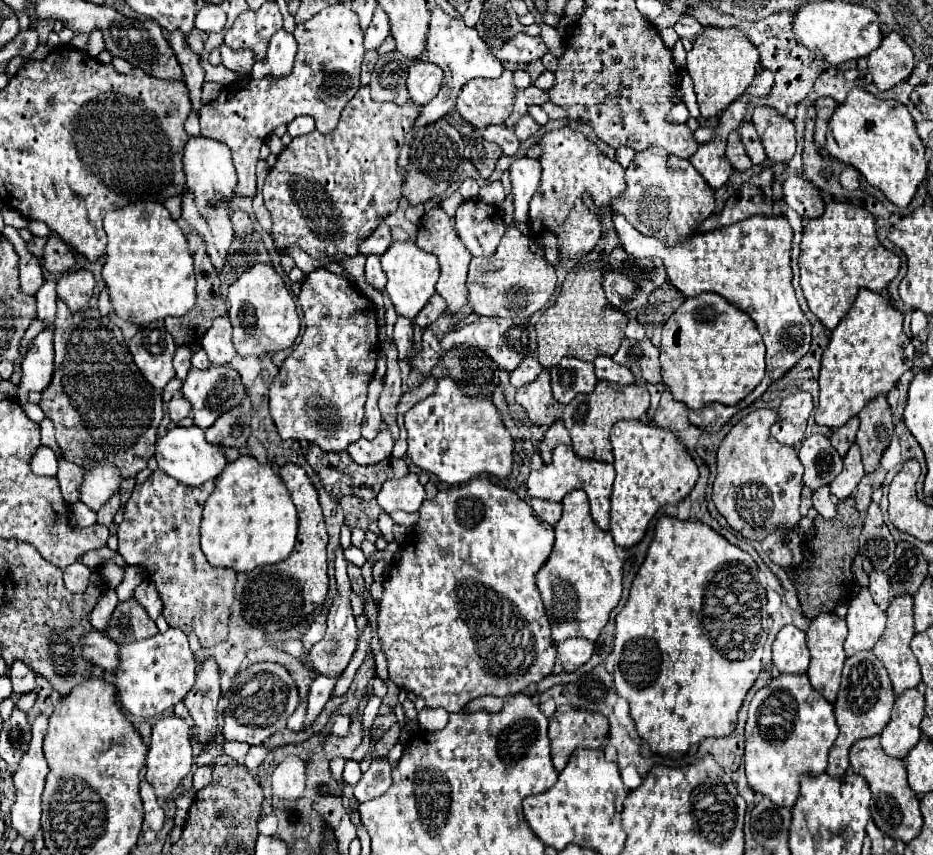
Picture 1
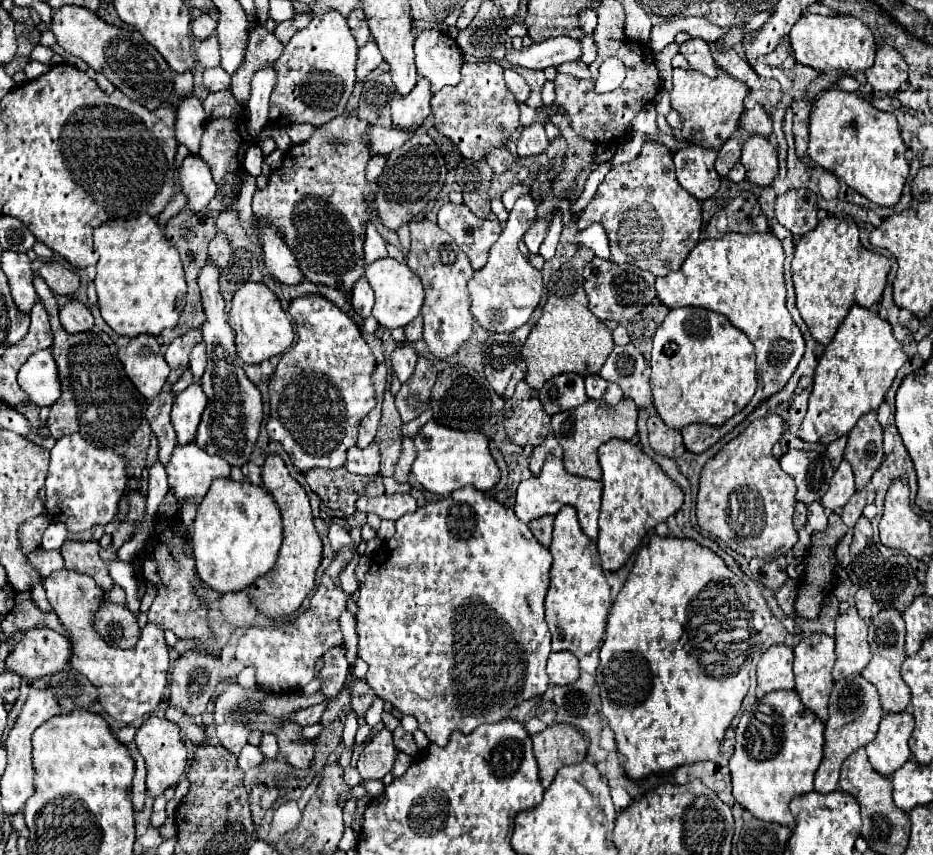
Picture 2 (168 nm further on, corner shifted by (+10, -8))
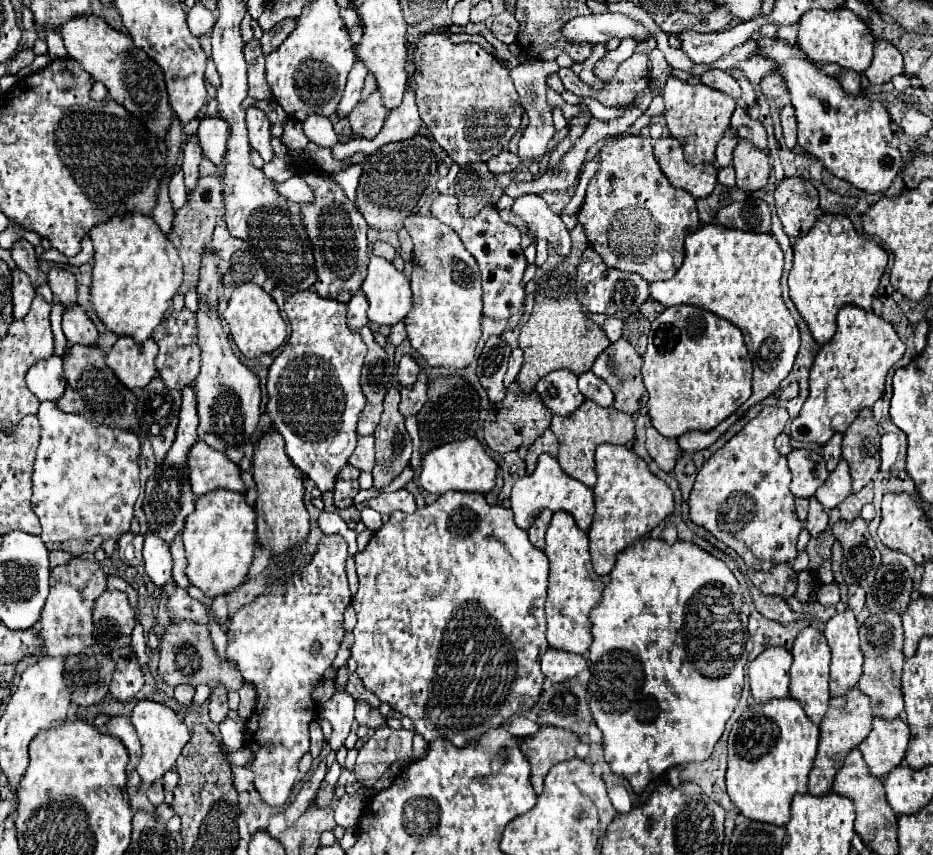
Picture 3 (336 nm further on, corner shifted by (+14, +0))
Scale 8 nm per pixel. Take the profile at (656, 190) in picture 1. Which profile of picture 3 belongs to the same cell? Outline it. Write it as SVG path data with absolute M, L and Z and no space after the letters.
M628 135L620 141L612 141L600 147L600 169L586 189L586 201L578 213L578 221L584 225L592 249L602 257L608 267L620 271L632 271L642 275L646 281L670 279L682 265L684 259L684 239L694 233L700 225L696 199L682 189L672 187L656 157L650 137Z

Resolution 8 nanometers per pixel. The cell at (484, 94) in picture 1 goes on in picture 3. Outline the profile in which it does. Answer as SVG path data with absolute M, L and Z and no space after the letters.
M428 33L416 43L414 49L416 71L410 75L410 87L416 91L416 101L424 125L430 129L438 145L452 157L452 161L464 165L474 161L488 161L496 153L508 147L510 137L520 127L522 105L514 83L510 81L508 67L494 55L486 53L478 43L452 43L446 35Z

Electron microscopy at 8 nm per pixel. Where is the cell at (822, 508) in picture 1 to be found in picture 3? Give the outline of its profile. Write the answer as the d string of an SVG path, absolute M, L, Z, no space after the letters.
M812 497L810 499L810 509L808 509L808 519L806 519L806 529L810 531L810 535L820 535L828 525L828 515L824 511L824 507Z

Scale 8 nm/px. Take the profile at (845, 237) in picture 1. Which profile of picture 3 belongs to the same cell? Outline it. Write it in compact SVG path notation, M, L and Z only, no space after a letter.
M824 213L818 223L796 241L794 265L788 275L790 299L820 345L832 339L836 329L836 313L840 307L856 305L866 311L872 307L872 299L886 263L886 251L878 243L858 237L852 221L844 215Z

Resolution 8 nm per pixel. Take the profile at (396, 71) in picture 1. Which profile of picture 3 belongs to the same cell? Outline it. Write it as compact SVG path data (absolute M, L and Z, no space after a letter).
M376 89L374 93L370 93L370 97L366 101L362 101L354 107L354 111L348 117L350 127L358 135L362 135L366 139L374 139L386 121L386 113L388 113L388 109L384 109L384 103L380 101L380 91Z

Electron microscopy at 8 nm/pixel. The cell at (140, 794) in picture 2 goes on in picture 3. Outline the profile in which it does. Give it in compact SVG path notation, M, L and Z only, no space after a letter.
M112 717L108 721L108 733L118 737L124 747L128 749L130 753L130 773L136 769L138 761L140 761L140 741L138 741L138 735L130 723L128 717Z

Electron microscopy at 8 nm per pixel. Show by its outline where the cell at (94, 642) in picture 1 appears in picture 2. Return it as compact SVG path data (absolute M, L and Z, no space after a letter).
M28 629L6 657L6 667L22 677L44 677L68 667L68 639L52 629Z

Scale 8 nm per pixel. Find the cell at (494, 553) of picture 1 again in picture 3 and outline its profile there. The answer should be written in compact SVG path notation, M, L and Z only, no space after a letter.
M448 491L442 493L432 505L416 509L412 515L394 511L370 539L362 553L354 555L356 571L358 571L358 593L352 597L352 607L358 615L358 625L354 627L354 647L352 657L358 663L358 677L364 687L374 693L380 701L390 703L392 709L408 715L414 723L416 733L420 733L428 743L444 737L452 741L456 747L466 745L468 741L480 737L492 727L506 723L514 713L528 711L540 697L544 675L540 671L540 657L548 649L546 641L546 585L548 585L548 557L544 551L536 549L524 529L514 523L512 511L502 505L488 505L482 493L460 493Z

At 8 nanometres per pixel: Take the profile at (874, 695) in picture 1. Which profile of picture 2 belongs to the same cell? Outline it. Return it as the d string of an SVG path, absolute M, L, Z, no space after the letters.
M860 675L846 677L844 681L834 683L828 711L830 719L826 721L826 733L824 733L824 759L814 777L814 791L824 795L838 789L838 775L842 763L850 753L854 753L858 747L868 745L876 737L878 723L884 715L874 685L868 685L868 681L864 681Z

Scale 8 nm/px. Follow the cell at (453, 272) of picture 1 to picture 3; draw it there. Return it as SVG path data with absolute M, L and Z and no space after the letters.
M410 215L404 221L404 229L414 241L414 271L410 277L414 305L404 319L410 345L432 367L466 367L472 361L476 343L482 335L482 287L478 265L460 237L432 215Z

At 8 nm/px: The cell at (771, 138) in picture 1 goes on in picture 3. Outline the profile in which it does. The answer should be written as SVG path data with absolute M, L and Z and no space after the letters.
M740 139L734 149L732 165L736 169L736 187L746 193L762 189L772 171L770 155L762 149L754 149L754 145L744 139Z

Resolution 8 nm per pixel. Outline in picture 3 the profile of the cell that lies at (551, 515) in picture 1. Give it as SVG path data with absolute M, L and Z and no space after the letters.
M544 509L540 513L540 517L536 517L536 521L532 523L532 527L528 529L528 537L530 537L530 543L538 549L544 549L544 535L546 535L546 529L548 529L548 523L552 519L552 511Z

